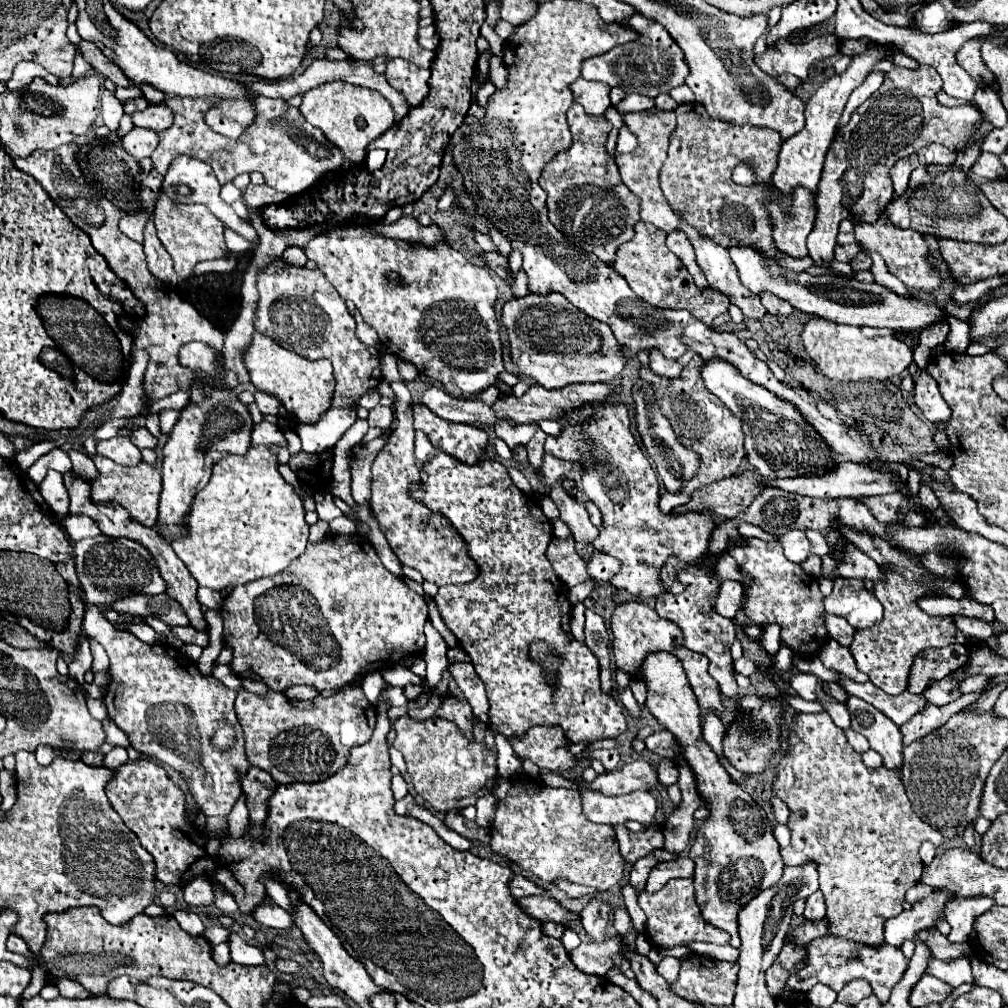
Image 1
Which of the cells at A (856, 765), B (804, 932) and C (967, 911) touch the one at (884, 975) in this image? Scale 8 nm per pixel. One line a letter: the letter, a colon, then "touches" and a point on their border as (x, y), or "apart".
A: touches (856, 942)
B: touches (815, 938)
C: apart

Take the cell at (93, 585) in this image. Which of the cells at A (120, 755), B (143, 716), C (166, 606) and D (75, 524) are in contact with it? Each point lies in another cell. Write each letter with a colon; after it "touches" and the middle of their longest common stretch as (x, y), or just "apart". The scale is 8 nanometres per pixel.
A: apart
B: touches (93, 603)
C: touches (134, 595)
D: touches (86, 537)

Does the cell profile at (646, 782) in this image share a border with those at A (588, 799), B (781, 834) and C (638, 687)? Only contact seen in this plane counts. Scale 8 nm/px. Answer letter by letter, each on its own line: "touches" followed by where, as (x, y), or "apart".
A: touches (616, 795)
B: apart
C: apart

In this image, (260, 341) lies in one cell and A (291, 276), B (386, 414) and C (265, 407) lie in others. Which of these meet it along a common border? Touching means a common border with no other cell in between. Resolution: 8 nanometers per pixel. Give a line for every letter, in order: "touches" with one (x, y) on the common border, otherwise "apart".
A: touches (305, 359)
B: apart
C: touches (273, 395)

